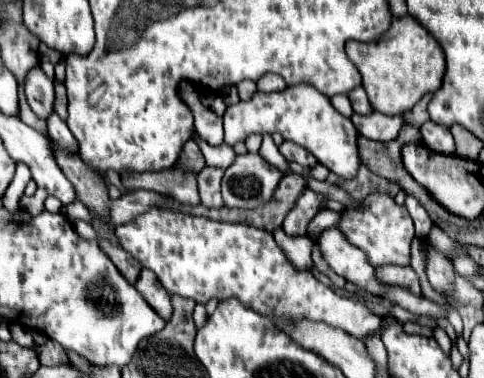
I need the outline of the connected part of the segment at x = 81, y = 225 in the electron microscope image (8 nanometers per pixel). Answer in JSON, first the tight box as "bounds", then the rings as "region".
{"bounds":[73,221,97,239],"region":[[[75,221],[75,223],[73,223],[73,227],[75,227],[77,235],[79,235],[79,237],[83,237],[83,239],[95,239],[95,237],[97,237],[95,229],[93,229],[87,221]]]}

